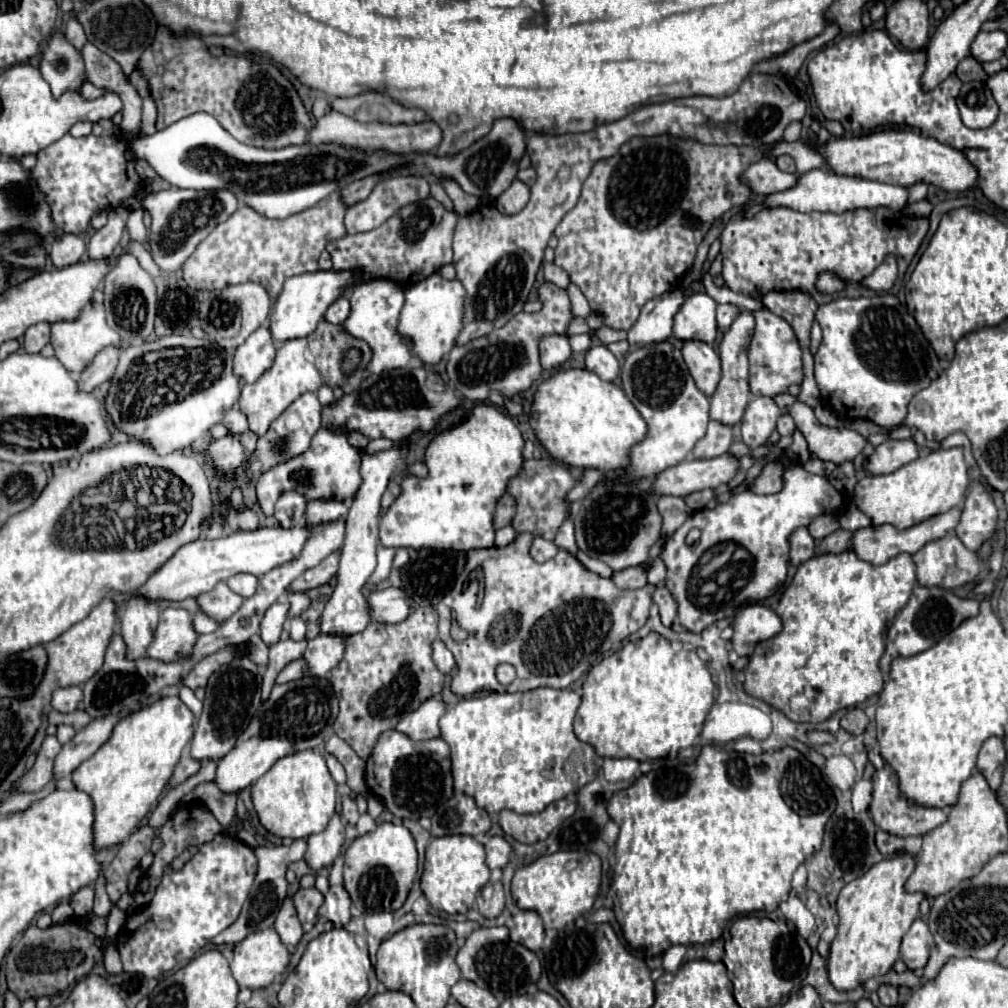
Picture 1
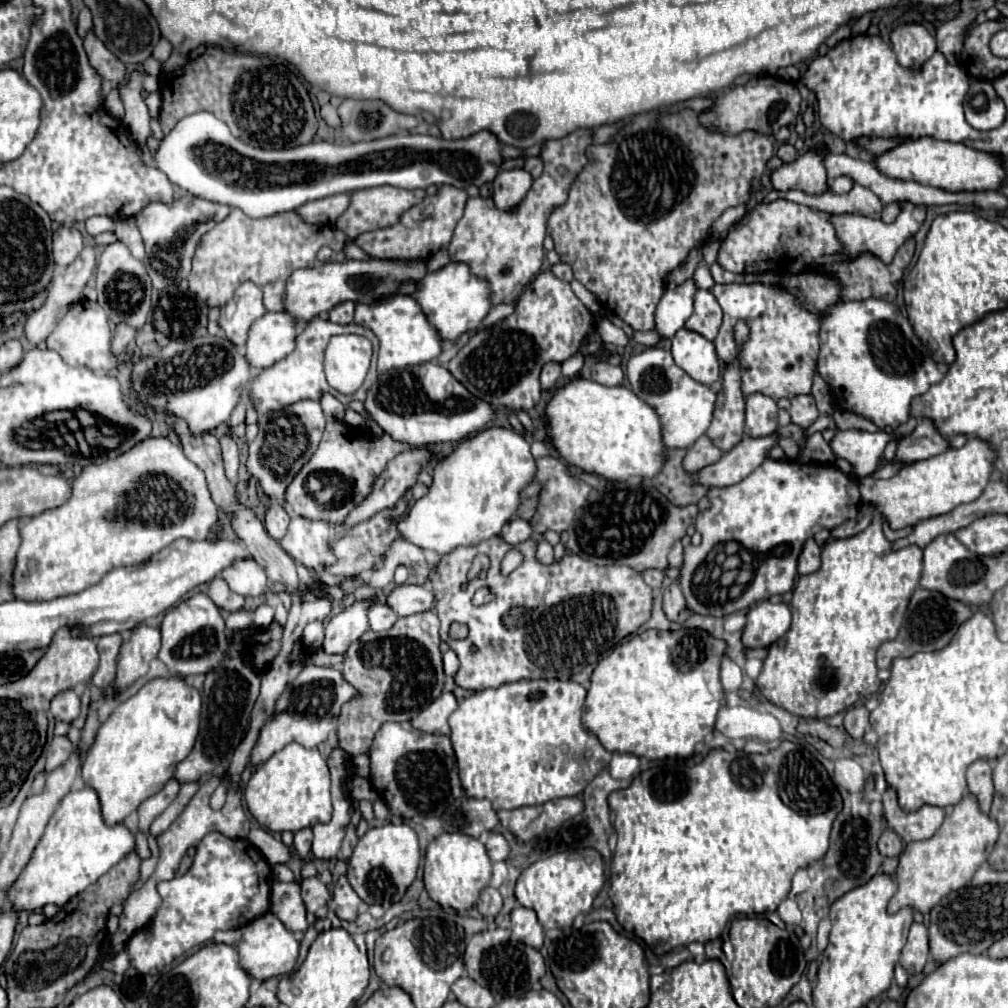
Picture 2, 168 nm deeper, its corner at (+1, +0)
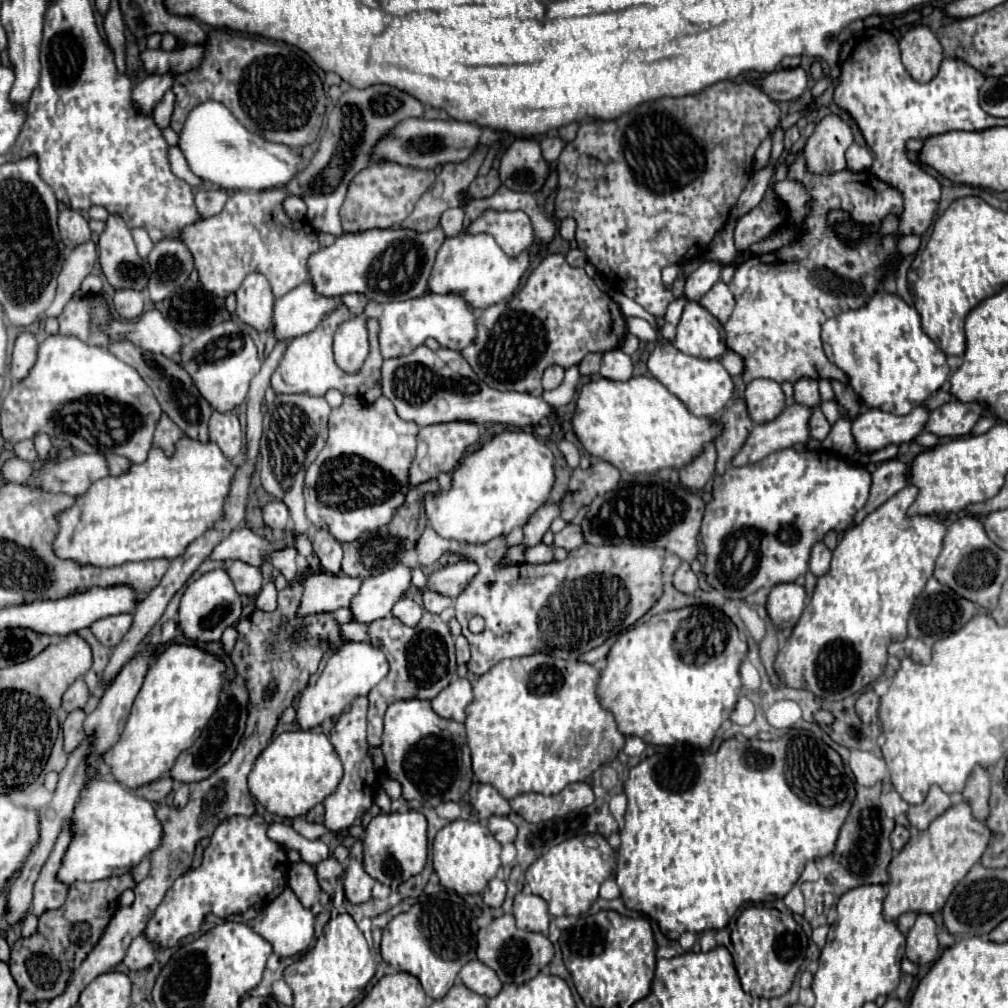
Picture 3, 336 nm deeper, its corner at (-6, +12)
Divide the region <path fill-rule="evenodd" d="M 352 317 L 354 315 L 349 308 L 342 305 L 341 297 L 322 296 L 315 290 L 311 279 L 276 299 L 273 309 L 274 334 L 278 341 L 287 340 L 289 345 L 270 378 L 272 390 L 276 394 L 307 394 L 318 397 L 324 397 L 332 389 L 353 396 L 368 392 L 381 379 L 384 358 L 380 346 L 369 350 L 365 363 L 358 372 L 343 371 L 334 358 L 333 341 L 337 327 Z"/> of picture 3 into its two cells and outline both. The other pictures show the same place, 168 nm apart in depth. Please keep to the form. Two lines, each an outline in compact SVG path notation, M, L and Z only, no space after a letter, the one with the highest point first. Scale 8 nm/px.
M311 279L305 280L293 291L276 299L273 309L276 339L290 341L312 332L330 312L341 305L341 297L322 296L315 290Z
M341 305L326 318L312 332L297 336L289 341L281 363L270 378L270 387L276 394L307 394L308 396L324 397L328 390L337 390L344 395L358 396L368 392L381 379L383 355L380 346L371 348L361 366L360 371L347 373L336 364L333 352L334 335L337 327L354 317L349 308Z

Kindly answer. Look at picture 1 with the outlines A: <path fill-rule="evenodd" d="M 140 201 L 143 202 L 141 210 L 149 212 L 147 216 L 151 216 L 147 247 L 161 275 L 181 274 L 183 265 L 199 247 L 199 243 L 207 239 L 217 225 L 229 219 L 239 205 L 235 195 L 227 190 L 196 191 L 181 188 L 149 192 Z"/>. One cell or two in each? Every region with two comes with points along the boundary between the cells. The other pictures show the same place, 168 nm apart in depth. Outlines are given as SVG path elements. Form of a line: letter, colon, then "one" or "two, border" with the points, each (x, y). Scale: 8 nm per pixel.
A: one

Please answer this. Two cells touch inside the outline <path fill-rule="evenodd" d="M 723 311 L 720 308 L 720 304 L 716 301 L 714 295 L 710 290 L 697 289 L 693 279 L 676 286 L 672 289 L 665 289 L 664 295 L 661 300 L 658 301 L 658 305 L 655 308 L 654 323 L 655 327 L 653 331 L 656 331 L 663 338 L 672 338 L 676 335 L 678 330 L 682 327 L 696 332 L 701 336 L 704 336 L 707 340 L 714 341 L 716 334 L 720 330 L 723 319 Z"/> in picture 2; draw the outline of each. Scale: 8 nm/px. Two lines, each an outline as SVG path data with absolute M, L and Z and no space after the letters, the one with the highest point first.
M693 279L676 286L665 289L664 295L655 308L653 331L663 338L672 338L694 312L693 296L697 291Z
M697 289L693 296L694 312L684 323L684 327L691 332L704 336L707 340L714 341L720 330L723 311L710 290Z

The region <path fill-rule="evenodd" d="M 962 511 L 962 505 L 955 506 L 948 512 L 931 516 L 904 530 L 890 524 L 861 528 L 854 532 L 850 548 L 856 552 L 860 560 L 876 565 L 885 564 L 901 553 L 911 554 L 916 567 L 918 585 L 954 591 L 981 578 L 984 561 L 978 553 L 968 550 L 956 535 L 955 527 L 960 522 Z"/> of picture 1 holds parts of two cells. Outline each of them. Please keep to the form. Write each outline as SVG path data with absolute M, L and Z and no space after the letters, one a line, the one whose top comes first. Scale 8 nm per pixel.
M962 505L955 506L955 508L951 508L948 512L931 516L931 518L927 518L927 520L923 520L923 522L919 522L919 524L904 530L899 530L890 524L861 528L854 532L850 548L856 552L860 560L876 565L885 564L885 562L901 553L914 555L928 542L939 540L948 532L955 531L955 527L960 522L962 511Z
M955 531L948 532L939 540L928 542L921 550L912 555L916 567L916 581L920 586L940 587L949 591L957 590L981 578L984 560L978 553L968 550L959 540Z

